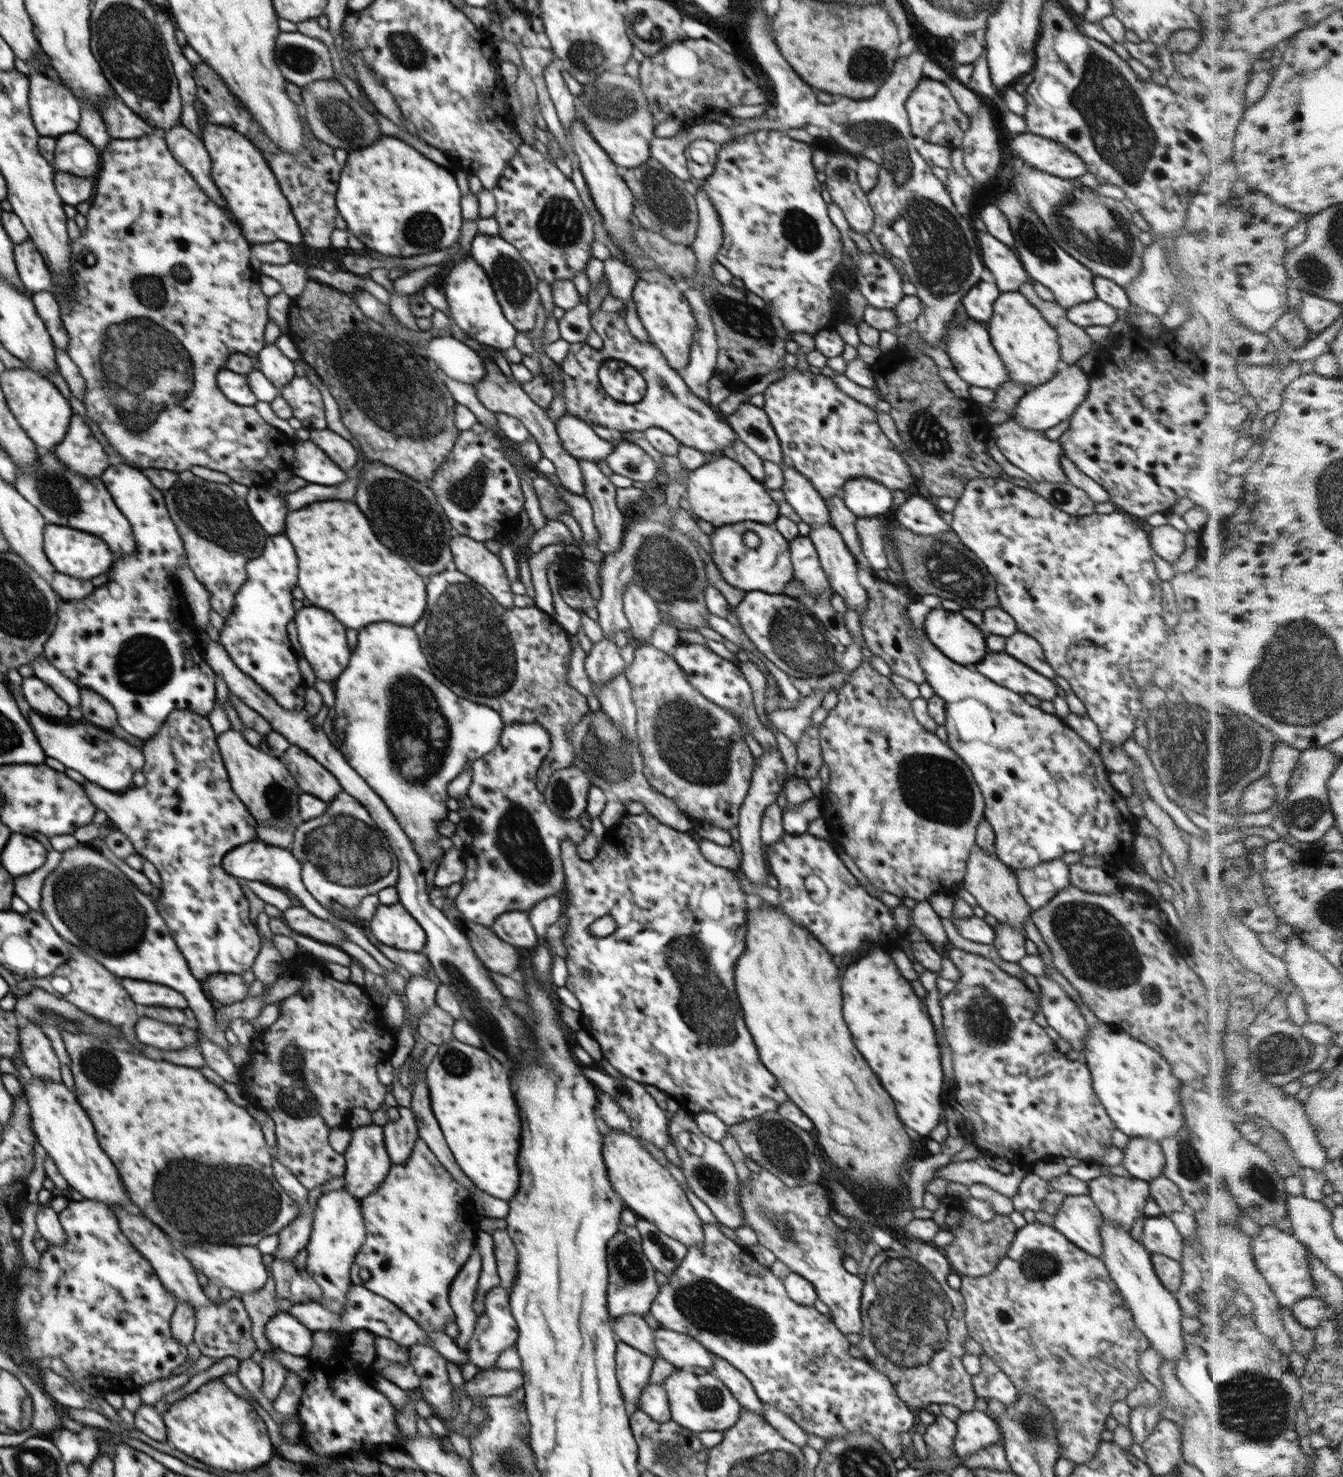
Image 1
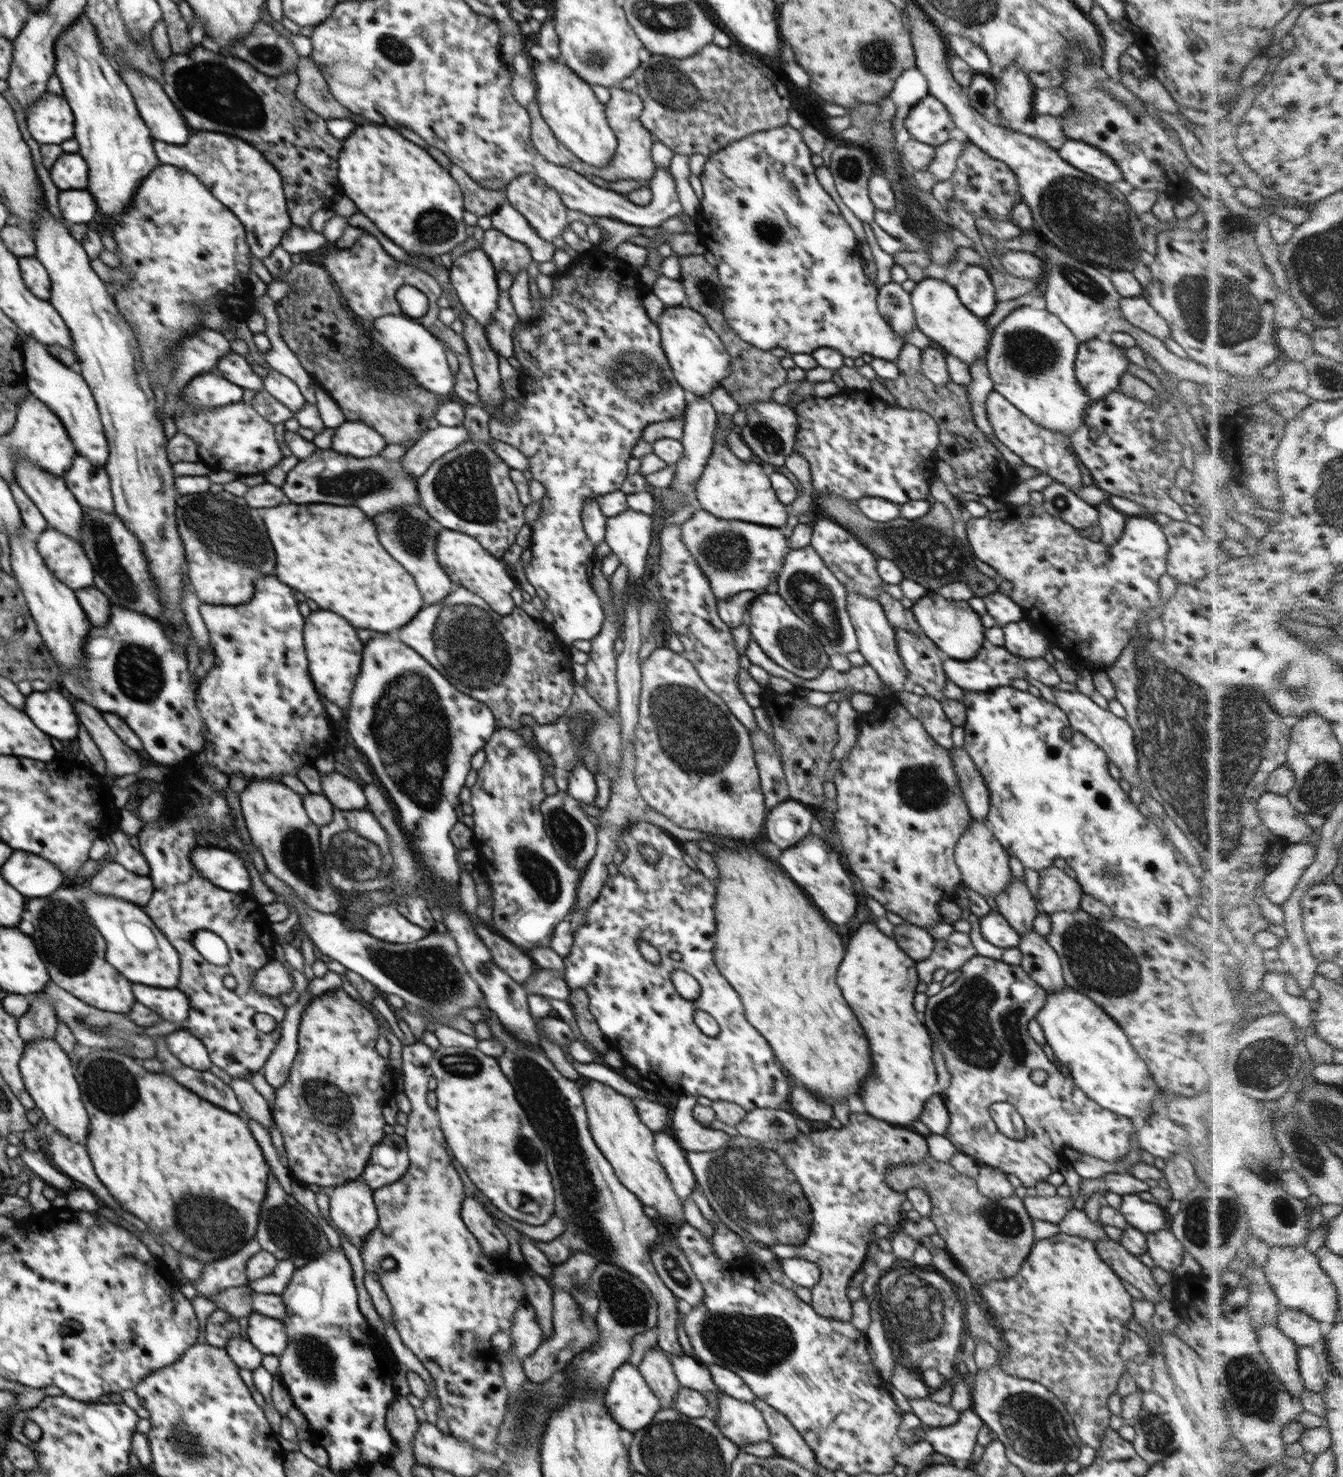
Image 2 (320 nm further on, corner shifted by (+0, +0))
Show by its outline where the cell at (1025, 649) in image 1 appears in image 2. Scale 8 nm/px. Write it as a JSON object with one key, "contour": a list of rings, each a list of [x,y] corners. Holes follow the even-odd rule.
{"contour":[[[1022,619],[1000,626],[1005,636],[1003,646],[1009,653],[1024,659],[1042,658],[1050,647],[1043,631]]]}

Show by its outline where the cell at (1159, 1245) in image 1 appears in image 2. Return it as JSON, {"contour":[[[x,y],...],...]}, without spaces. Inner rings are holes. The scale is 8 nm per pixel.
{"contour":[[[1122,1195],[1119,1211],[1124,1215],[1129,1225],[1144,1234],[1168,1228],[1169,1217],[1165,1209],[1156,1203],[1144,1202],[1138,1195]]]}

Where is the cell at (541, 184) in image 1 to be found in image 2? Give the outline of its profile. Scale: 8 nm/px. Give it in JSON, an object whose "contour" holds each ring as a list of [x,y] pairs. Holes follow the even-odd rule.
{"contour":[[[521,174],[507,184],[506,191],[508,202],[546,242],[553,244],[554,238],[562,235],[569,226],[567,206],[541,178],[533,174]]]}

